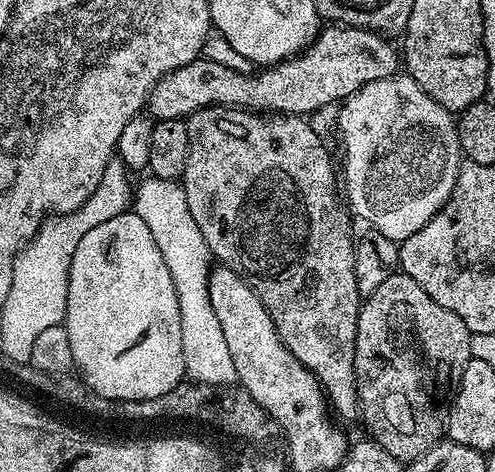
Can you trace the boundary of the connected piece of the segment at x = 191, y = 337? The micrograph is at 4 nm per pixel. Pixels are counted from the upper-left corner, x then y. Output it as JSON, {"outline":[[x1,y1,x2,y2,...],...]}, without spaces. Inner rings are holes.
{"outline":[[147,175,145,179,134,196,132,210,144,218,148,230,152,230,152,238,156,246,160,246,160,254,164,254,168,274,172,274,176,302,180,302,180,338,186,348,187,364,190,365,190,371,203,380,230,380,236,374,236,366,228,354,224,334,220,331,220,321,212,311,212,302,208,298,212,267,210,247,200,234,200,226,196,226,196,218,192,218,192,210,188,210,181,183,152,175]]}

